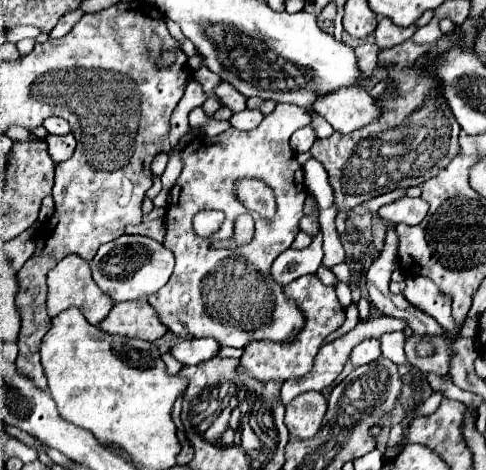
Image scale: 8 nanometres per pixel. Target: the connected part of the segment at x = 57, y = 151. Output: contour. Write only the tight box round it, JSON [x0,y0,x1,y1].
[46,135,76,163]

